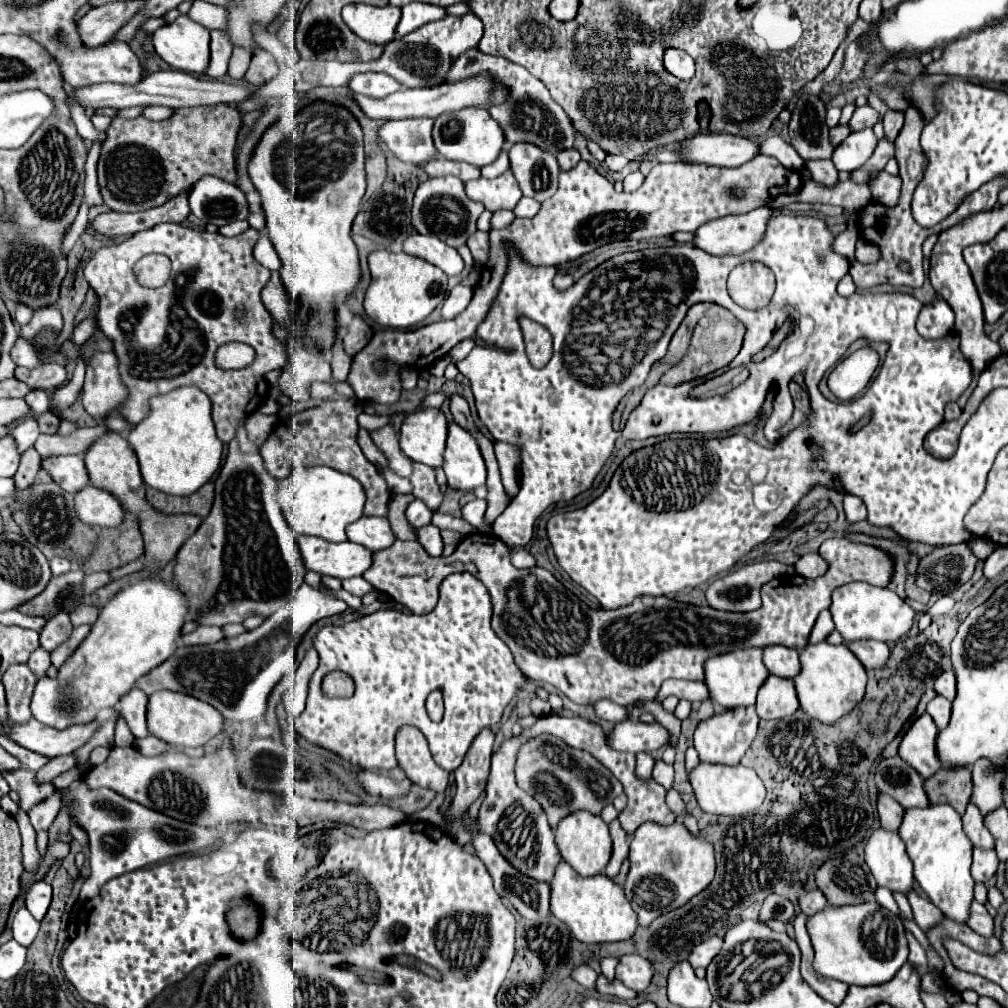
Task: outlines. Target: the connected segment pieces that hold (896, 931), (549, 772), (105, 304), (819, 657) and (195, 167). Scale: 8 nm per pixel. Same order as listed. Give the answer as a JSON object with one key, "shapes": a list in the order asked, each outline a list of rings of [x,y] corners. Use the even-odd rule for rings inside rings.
{"shapes":[[[[877,902],[825,908],[807,920],[809,936],[815,948],[813,968],[817,974],[855,986],[875,986],[889,982],[907,962],[909,948],[905,928],[899,916],[885,910]]],[[[539,736],[533,738],[529,744],[525,744],[517,756],[517,768],[515,768],[517,784],[533,794],[537,802],[543,806],[549,826],[557,830],[557,824],[577,812],[577,810],[587,810],[595,816],[601,814],[601,810],[611,804],[619,794],[623,794],[621,782],[613,776],[613,772],[603,766],[593,754],[587,750],[573,748],[559,740],[557,736]]],[[[165,222],[149,230],[137,232],[121,244],[99,248],[93,254],[93,258],[85,266],[85,278],[89,280],[91,288],[99,296],[97,324],[115,346],[121,378],[129,388],[129,400],[125,402],[125,408],[121,408],[121,416],[127,418],[133,426],[143,418],[147,418],[149,400],[153,396],[167,394],[181,386],[195,386],[209,396],[213,404],[213,422],[217,428],[217,436],[227,444],[235,438],[241,422],[267,400],[267,382],[263,374],[269,370],[285,370],[289,364],[289,356],[287,356],[287,346],[273,336],[273,326],[275,326],[273,316],[269,314],[269,310],[265,310],[265,304],[261,302],[261,290],[269,282],[271,272],[263,268],[251,254],[257,240],[259,240],[259,230],[255,228],[249,228],[235,238],[227,238],[219,232],[215,234],[207,230],[199,232],[183,224]],[[153,252],[165,254],[173,262],[171,278],[167,280],[165,286],[155,290],[139,286],[133,274],[135,262]],[[241,306],[249,310],[249,316],[245,320],[235,318],[235,310]],[[227,342],[251,344],[257,352],[255,362],[241,370],[219,368],[215,362],[215,352],[219,346]]],[[[827,642],[807,644],[801,652],[801,676],[795,676],[795,688],[801,702],[801,710],[821,724],[835,724],[849,714],[865,696],[867,672],[859,664],[859,658],[845,646],[831,646]]],[[[229,104],[177,108],[163,122],[141,116],[135,120],[113,118],[97,166],[103,202],[115,212],[139,212],[191,188],[205,174],[235,182],[233,150],[239,126],[239,112]]]]}

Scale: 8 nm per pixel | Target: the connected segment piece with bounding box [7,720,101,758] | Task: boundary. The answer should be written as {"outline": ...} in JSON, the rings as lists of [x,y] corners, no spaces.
{"outline":[[[31,720],[29,724],[17,726],[7,734],[11,740],[15,740],[17,744],[21,744],[37,754],[43,754],[47,758],[57,758],[63,754],[71,754],[73,750],[81,748],[87,740],[91,740],[91,736],[97,732],[99,724],[101,724],[99,720],[93,720],[87,724],[75,724],[65,730],[57,730],[57,728],[45,726],[37,720]]]}

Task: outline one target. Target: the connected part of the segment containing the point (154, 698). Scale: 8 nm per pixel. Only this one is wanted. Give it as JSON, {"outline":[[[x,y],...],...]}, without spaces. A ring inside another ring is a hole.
{"outline":[[[159,690],[149,696],[149,704],[147,704],[149,732],[177,748],[207,744],[211,738],[215,738],[223,730],[223,720],[225,718],[221,716],[221,712],[217,712],[217,708],[183,692]]]}

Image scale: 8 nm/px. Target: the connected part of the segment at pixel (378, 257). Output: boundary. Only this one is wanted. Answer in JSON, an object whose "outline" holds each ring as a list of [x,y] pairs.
{"outline":[[[387,250],[369,254],[369,270],[371,270],[371,284],[365,292],[365,312],[367,316],[391,328],[413,328],[423,322],[445,298],[447,276],[433,264],[413,258],[405,252],[393,254]]]}

